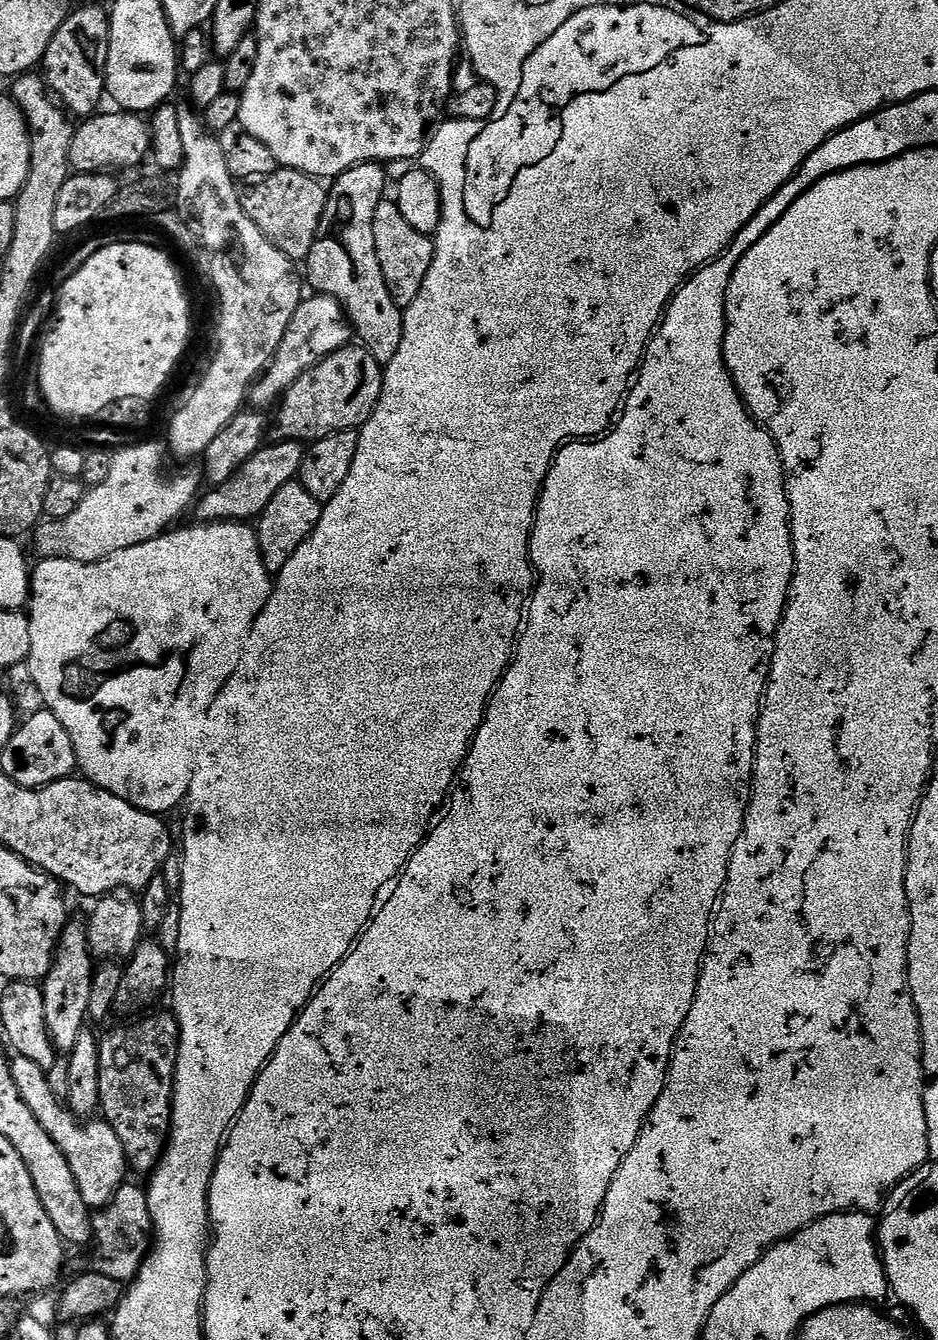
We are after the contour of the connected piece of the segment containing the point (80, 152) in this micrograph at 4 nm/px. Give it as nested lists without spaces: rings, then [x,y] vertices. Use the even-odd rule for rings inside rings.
[[[123,110],[111,111],[101,111],[99,114],[93,114],[87,117],[81,123],[84,125],[81,128],[79,125],[73,131],[72,141],[70,142],[70,168],[73,173],[103,172],[105,174],[121,174],[120,172],[126,171],[127,168],[136,168],[144,159],[145,161],[149,159],[152,146],[149,121],[140,114],[133,114]]]

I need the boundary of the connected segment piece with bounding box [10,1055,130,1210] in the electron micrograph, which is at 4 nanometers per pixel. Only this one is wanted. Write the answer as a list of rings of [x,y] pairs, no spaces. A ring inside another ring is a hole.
[[[13,1055],[12,1077],[14,1086],[18,1086],[18,1094],[22,1094],[22,1102],[30,1106],[30,1114],[38,1118],[42,1130],[54,1138],[58,1150],[66,1154],[66,1162],[70,1162],[70,1170],[74,1174],[74,1182],[78,1182],[78,1191],[82,1193],[82,1200],[90,1210],[106,1208],[114,1198],[115,1192],[126,1183],[129,1175],[128,1159],[122,1150],[122,1141],[118,1134],[103,1118],[81,1119],[68,1109],[65,1101],[54,1098],[54,1090],[50,1090],[48,1073],[37,1062],[20,1055]]]

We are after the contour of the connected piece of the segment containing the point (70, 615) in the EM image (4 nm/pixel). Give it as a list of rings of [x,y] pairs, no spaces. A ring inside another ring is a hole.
[[[196,522],[193,525],[193,528],[177,527],[175,530],[165,531],[153,540],[130,546],[126,550],[118,550],[118,554],[110,554],[110,558],[102,558],[93,564],[44,558],[30,572],[30,599],[26,605],[26,615],[30,622],[30,654],[26,669],[28,668],[41,698],[44,699],[43,707],[54,713],[62,726],[66,726],[79,771],[87,779],[97,788],[105,788],[110,794],[130,802],[135,808],[157,814],[172,812],[175,808],[177,811],[187,800],[190,778],[196,769],[198,749],[205,743],[204,728],[208,725],[210,706],[234,674],[244,653],[244,644],[248,641],[250,630],[262,609],[267,606],[274,587],[273,577],[266,570],[260,553],[256,529],[251,523]]]

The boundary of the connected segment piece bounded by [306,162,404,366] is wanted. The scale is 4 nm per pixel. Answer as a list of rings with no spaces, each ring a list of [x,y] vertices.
[[[380,162],[359,164],[331,181],[326,210],[322,214],[316,241],[314,246],[310,246],[306,261],[306,280],[316,287],[315,291],[319,295],[328,296],[341,305],[363,347],[367,348],[382,366],[387,366],[397,354],[402,342],[404,314],[394,302],[394,298],[390,298],[390,290],[386,290],[386,278],[382,278],[382,266],[378,266],[378,250],[374,246],[374,210],[378,210],[381,200],[385,199],[384,187],[388,184],[384,168],[385,165]]]

